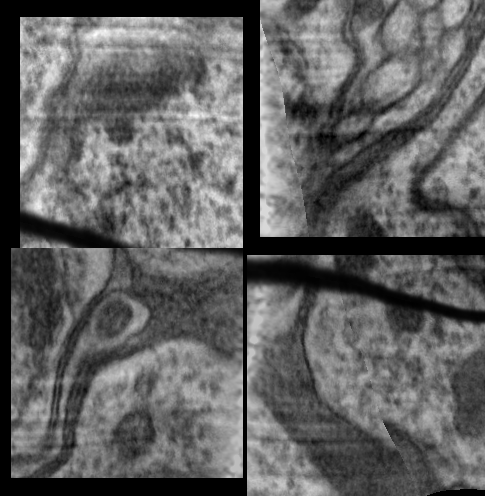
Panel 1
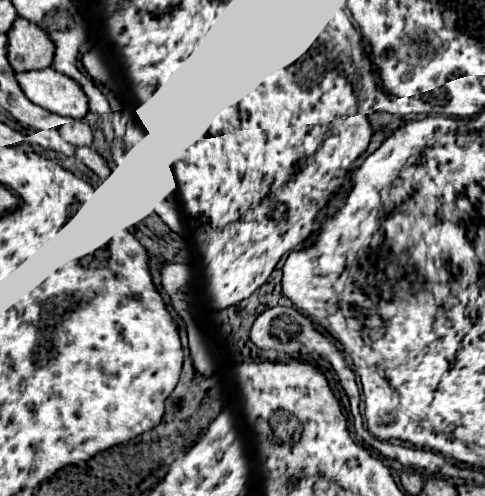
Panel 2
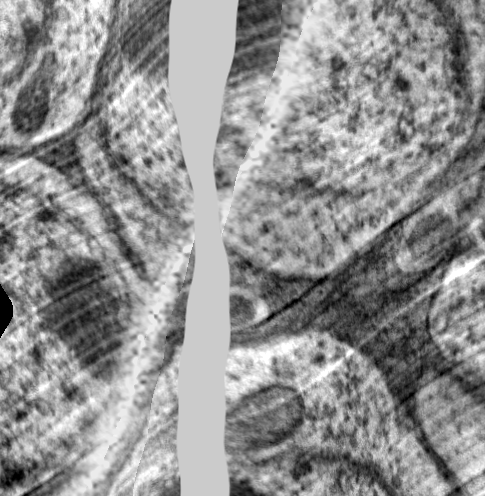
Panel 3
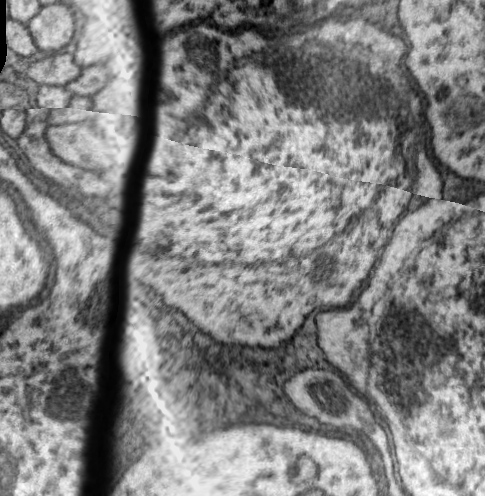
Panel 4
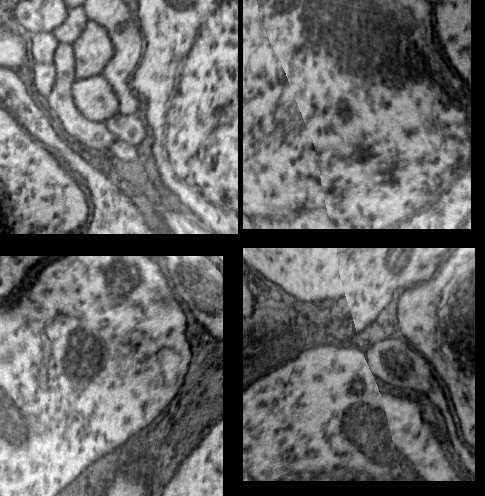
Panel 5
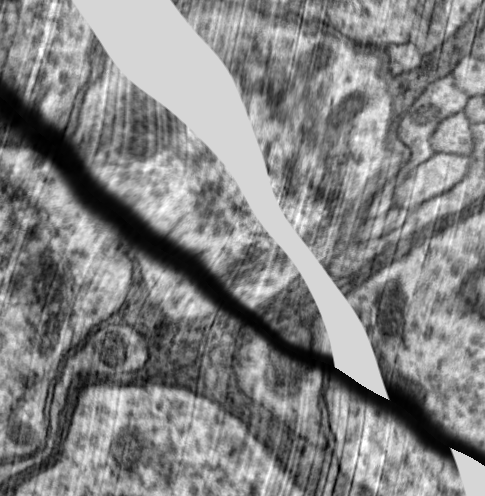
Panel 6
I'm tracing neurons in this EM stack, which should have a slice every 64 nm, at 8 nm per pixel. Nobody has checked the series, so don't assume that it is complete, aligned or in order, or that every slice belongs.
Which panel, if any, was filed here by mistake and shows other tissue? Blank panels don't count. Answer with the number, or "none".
none

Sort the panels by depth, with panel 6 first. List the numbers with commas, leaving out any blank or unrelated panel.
6, 2, 1, 4, 5, 3

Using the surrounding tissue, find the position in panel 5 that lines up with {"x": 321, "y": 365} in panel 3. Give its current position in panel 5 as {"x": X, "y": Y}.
{"x": 317, "y": 385}

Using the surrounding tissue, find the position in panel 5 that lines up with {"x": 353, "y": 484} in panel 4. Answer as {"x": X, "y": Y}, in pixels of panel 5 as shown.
{"x": 414, "y": 437}

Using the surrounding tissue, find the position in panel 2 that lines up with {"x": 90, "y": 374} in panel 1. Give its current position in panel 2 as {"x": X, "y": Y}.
{"x": 320, "y": 372}

